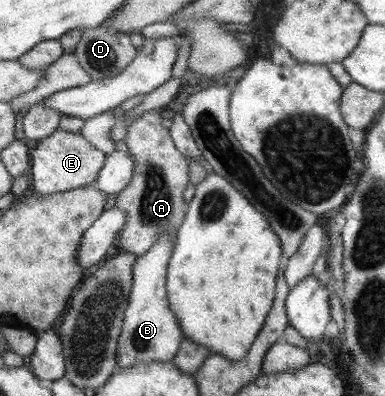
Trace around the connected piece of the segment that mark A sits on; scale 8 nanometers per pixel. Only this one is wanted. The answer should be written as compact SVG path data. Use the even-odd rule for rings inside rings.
M154 109L136 117L127 127L128 153L105 153L106 161L94 186L104 194L116 194L115 206L126 213L124 228L117 243L123 250L136 256L146 254L163 230L177 232L185 217L186 204L182 192L188 186L188 161L175 147L169 128L162 125L168 113Z

